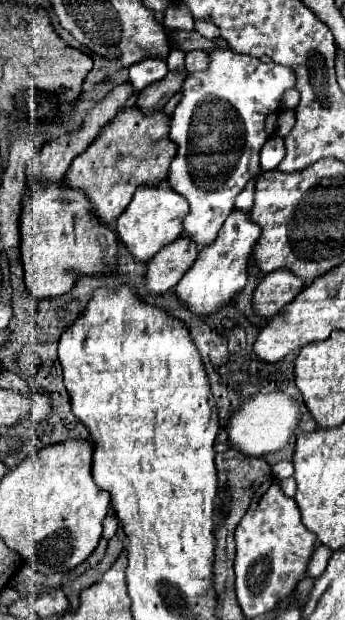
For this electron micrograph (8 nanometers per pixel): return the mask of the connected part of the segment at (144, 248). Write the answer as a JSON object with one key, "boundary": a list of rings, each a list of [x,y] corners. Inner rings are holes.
{"boundary":[[[140,186],[128,208],[122,212],[122,216],[118,216],[116,230],[132,256],[142,262],[148,262],[162,246],[170,244],[182,234],[182,218],[186,218],[186,210],[186,198],[174,194],[170,186]]]}

